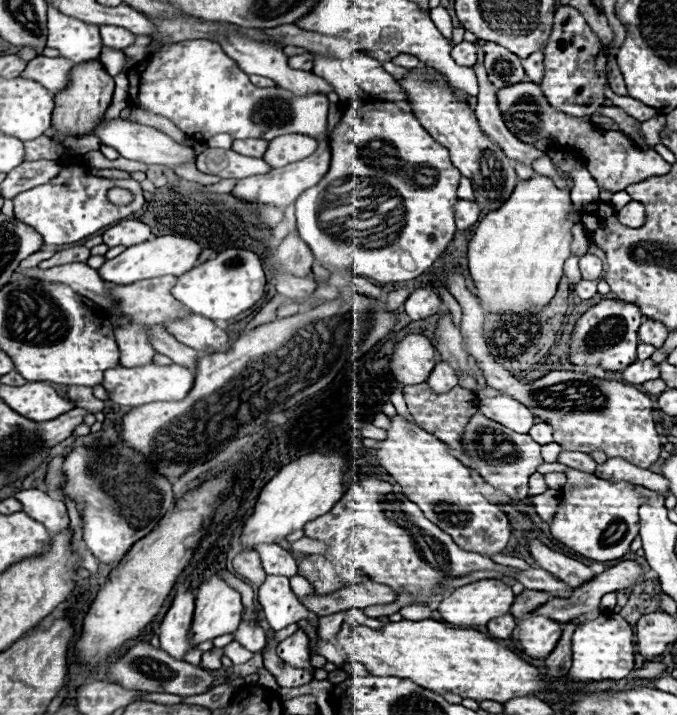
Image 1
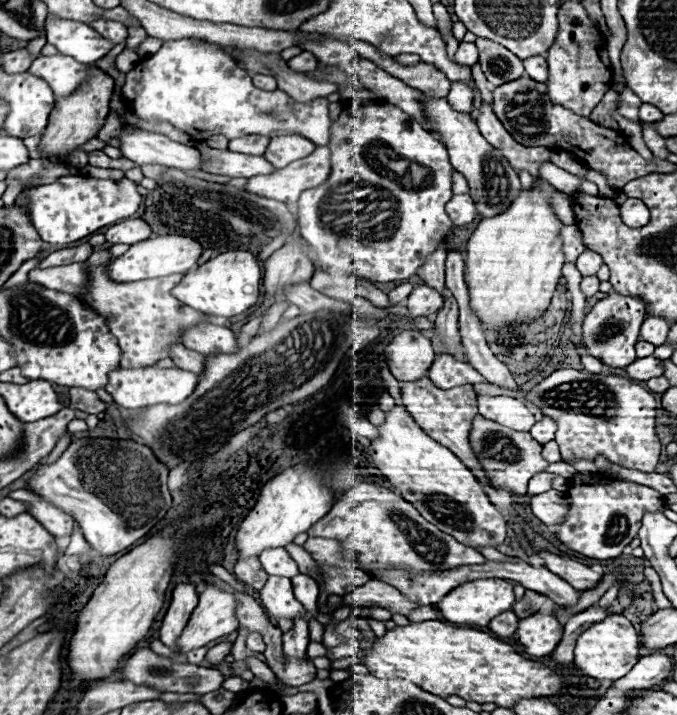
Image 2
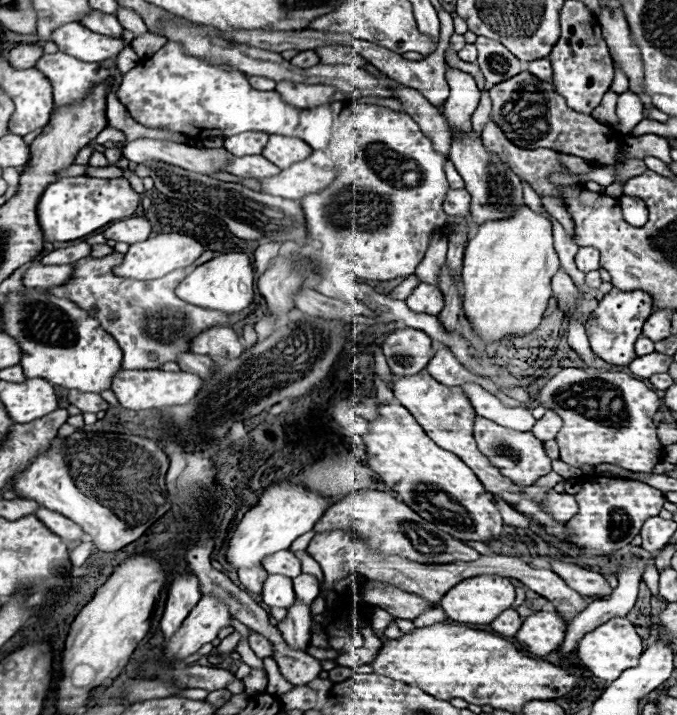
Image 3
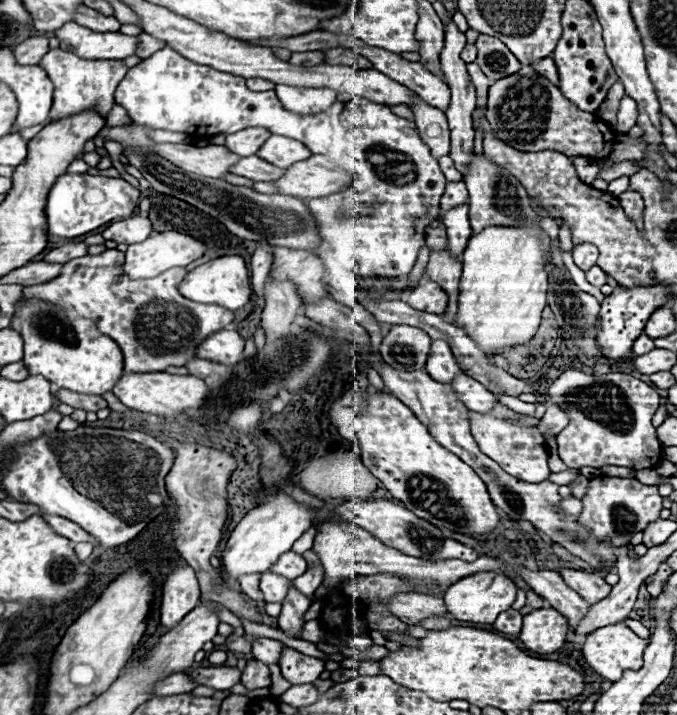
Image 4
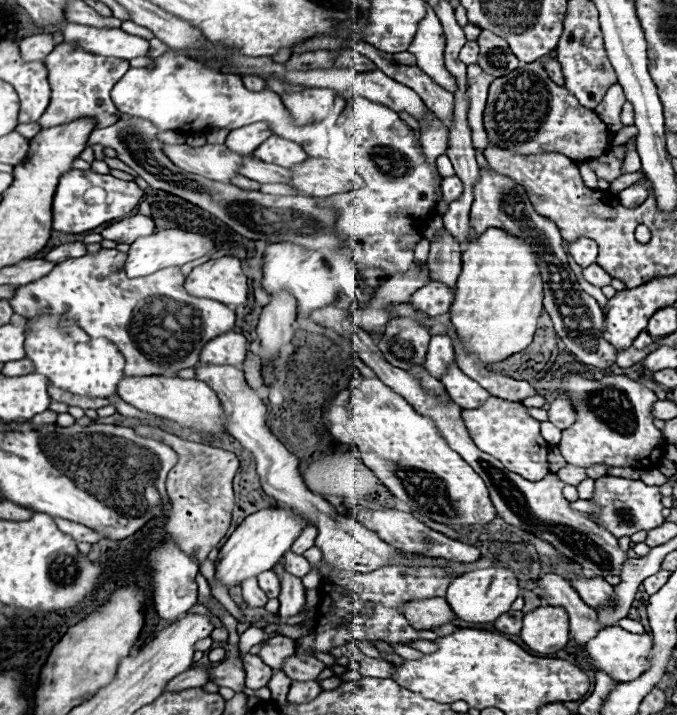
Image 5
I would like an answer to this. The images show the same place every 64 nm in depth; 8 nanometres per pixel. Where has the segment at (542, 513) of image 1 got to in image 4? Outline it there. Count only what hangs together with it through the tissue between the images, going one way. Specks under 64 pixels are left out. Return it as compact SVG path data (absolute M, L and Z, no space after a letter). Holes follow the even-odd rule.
M562 498L560 500L560 510L564 510L566 514L580 514L582 512L582 502L578 498Z

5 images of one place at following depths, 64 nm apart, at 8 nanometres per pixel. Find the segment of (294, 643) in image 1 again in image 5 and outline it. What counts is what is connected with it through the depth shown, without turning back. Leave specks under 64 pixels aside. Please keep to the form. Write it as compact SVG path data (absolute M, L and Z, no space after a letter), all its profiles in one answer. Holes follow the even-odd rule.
M280 564L274 566L274 572L280 576L280 586L282 586L278 616L280 618L298 616L304 610L304 606L306 606L306 594L304 594L306 590L304 590L300 578L286 574Z

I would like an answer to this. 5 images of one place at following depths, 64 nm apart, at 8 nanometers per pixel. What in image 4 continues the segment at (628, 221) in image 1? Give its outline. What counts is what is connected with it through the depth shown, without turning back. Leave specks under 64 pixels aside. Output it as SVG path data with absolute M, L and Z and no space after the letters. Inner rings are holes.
M626 190L618 196L626 216L635 223L636 227L642 232L644 229L642 210L644 210L644 202L642 202L642 196L638 192L632 192L632 190Z

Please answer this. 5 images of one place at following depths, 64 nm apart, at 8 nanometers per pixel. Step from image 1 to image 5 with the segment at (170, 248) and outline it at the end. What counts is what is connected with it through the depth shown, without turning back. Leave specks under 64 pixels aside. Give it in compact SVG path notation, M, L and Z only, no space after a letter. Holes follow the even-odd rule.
M160 230L148 238L138 238L134 244L130 244L128 260L126 260L126 274L128 274L128 278L140 278L140 276L154 274L156 270L162 270L162 268L184 266L196 258L202 258L212 248L214 248L212 240L208 240L200 234L192 234L192 232L184 232L184 230Z

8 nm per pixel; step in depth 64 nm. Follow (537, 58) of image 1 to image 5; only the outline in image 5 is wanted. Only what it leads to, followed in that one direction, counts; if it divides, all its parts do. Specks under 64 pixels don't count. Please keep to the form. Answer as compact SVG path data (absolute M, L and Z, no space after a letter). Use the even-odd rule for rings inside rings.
M546 58L546 60L544 60L544 70L548 72L548 76L550 76L558 86L564 84L564 76L562 76L562 68L560 68L558 60L554 60L554 58Z

